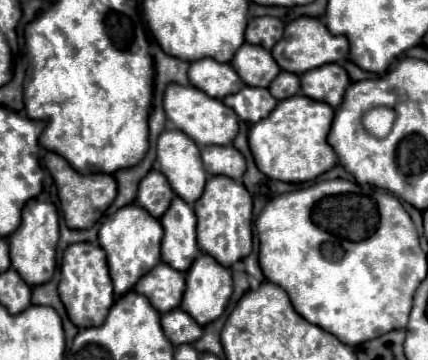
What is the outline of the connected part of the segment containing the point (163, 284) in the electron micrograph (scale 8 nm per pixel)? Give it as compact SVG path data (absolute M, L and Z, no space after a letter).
M167 263L155 265L155 269L145 273L135 285L135 291L145 295L159 313L167 313L179 307L183 289L185 289L185 273L171 269L171 265Z

